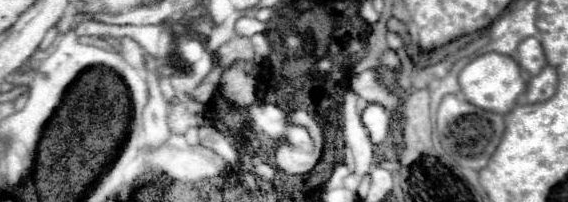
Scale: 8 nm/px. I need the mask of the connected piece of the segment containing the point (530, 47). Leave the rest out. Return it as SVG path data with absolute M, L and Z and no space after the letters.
M539 38L523 40L517 48L517 60L519 60L519 66L529 76L535 76L537 72L541 72L541 68L547 66L547 60L545 60L545 52Z

